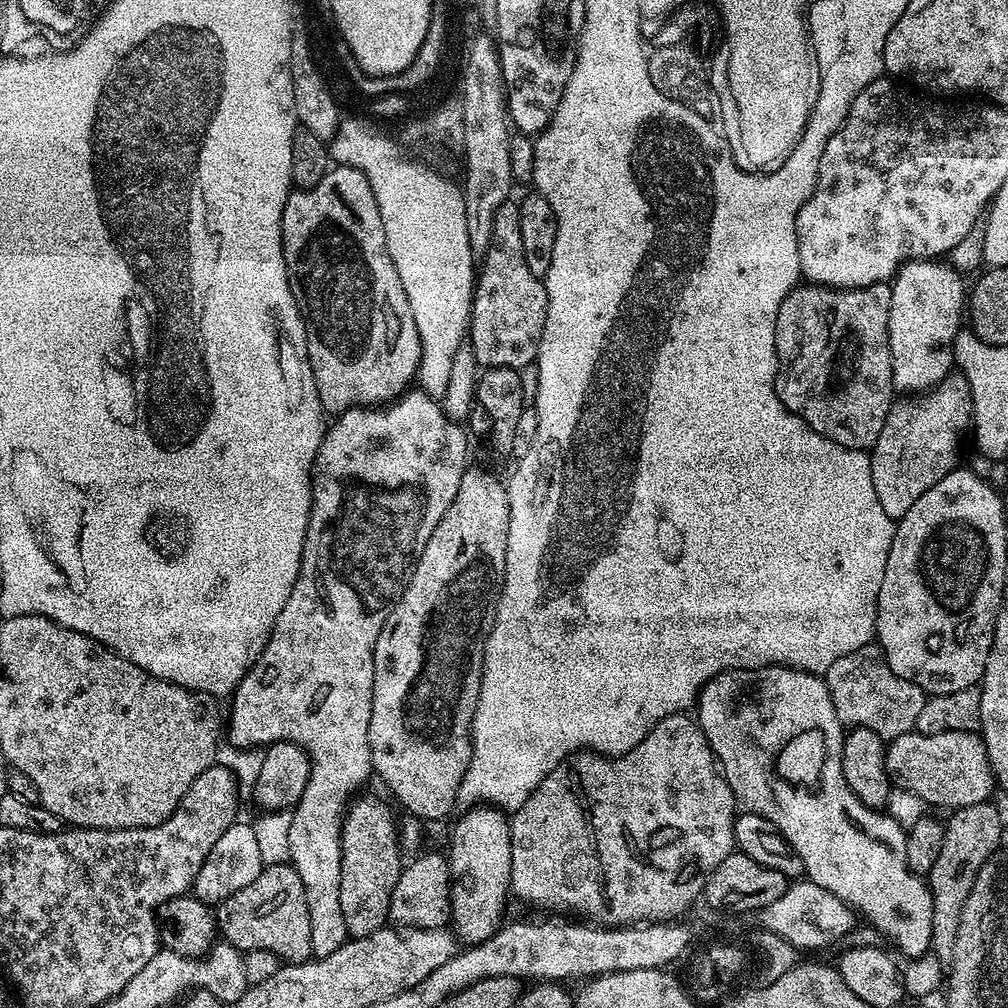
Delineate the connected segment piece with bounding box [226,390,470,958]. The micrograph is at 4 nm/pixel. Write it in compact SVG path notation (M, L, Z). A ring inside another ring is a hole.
M409 390L400 397L399 400L392 401L391 404L387 406L361 406L359 408L351 408L345 412L339 413L335 417L336 420L327 425L324 437L320 443L320 449L316 455L316 460L312 463L312 509L310 510L310 518L308 519L308 529L306 530L306 538L304 539L304 549L300 555L300 573L298 578L294 582L294 586L290 590L290 598L286 598L286 606L282 606L282 610L278 614L278 618L274 622L271 634L268 635L268 641L266 646L262 650L262 654L257 658L256 663L244 673L242 682L237 686L236 691L231 693L230 701L232 700L232 709L227 709L226 712L226 740L227 743L232 744L238 748L244 749L255 749L257 746L267 746L269 744L276 744L279 740L289 740L294 742L298 746L302 746L306 751L308 751L308 756L312 760L312 769L310 770L310 778L306 782L306 790L302 790L302 798L296 803L296 807L291 809L292 821L290 822L290 854L288 855L289 861L292 865L292 869L298 874L298 878L302 878L302 886L306 890L306 906L310 910L310 946L312 947L312 955L316 958L321 958L323 956L329 956L334 954L345 942L347 942L350 937L348 931L346 930L346 918L342 918L342 898L340 897L340 879L342 878L342 846L340 845L340 827L344 825L344 814L348 811L348 805L350 801L361 791L360 788L364 783L367 782L368 776L373 775L372 770L372 755L370 754L370 714L372 713L372 691L374 690L374 650L376 649L376 643L378 642L378 634L382 630L382 626L386 622L386 618L390 613L392 613L392 607L397 604L402 598L402 594L408 588L408 583L412 581L412 571L416 569L416 563L418 558L422 554L424 549L424 543L430 538L430 534L434 534L434 530L442 522L442 518L446 514L446 510L450 510L450 506L454 502L454 498L458 494L458 486L462 482L462 474L469 467L470 461L468 461L468 440L470 441L470 436L467 431L457 421L449 419L447 413L444 412L443 407L437 401L431 400L425 392L419 390ZM352 480L360 480L360 492L356 492L356 504L352 504ZM404 500L413 500L416 505L412 508L412 513L408 516L408 504ZM392 512L397 516L398 519L404 520L404 528L408 533L403 536L402 533L396 532L396 528L392 525Z

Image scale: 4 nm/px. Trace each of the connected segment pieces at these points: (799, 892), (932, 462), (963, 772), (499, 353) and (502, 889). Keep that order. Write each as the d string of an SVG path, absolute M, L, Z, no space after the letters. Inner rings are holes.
M807 878L797 879L789 883L788 889L778 898L778 902L772 902L770 906L759 909L759 927L765 932L786 938L797 950L804 948L820 948L824 940L841 940L847 937L858 924L857 913L846 902L830 890L815 884L813 880Z
M950 374L923 394L900 399L886 414L886 426L882 426L878 442L870 449L874 494L878 494L882 510L893 522L899 522L930 486L961 463L960 447L972 426L972 395L962 374Z
M913 730L889 741L885 756L887 774L893 787L910 790L929 807L968 808L987 803L996 790L988 751L977 731L943 731L942 734L924 735Z
M512 198L498 206L498 214L494 214L494 230L490 234L490 246L478 264L472 290L472 314L466 336L481 369L524 370L527 364L529 367L536 359L546 326L548 295L543 279L530 274L526 267L526 257L522 255L519 213L519 203Z
M472 806L465 812L468 813L452 828L452 849L446 852L452 874L450 927L457 941L473 946L494 935L506 920L504 907L512 890L512 825L495 806Z

